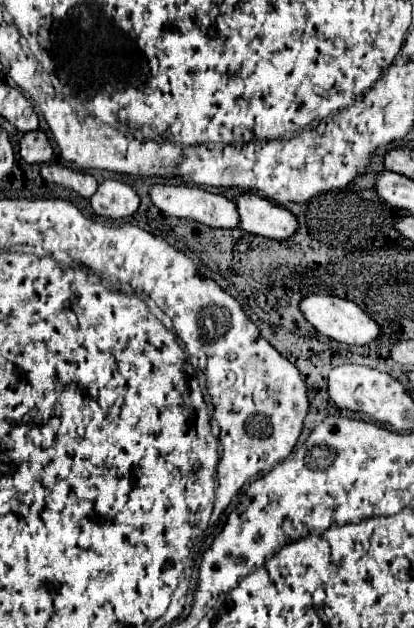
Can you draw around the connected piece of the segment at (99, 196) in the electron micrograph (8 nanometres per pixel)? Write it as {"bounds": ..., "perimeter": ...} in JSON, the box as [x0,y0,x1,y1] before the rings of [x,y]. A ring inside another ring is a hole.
{"bounds":[90,179,140,219],"perimeter":[[[108,179],[90,197],[90,203],[98,215],[104,215],[110,219],[122,219],[132,215],[138,209],[140,197],[130,185],[116,179]]]}

